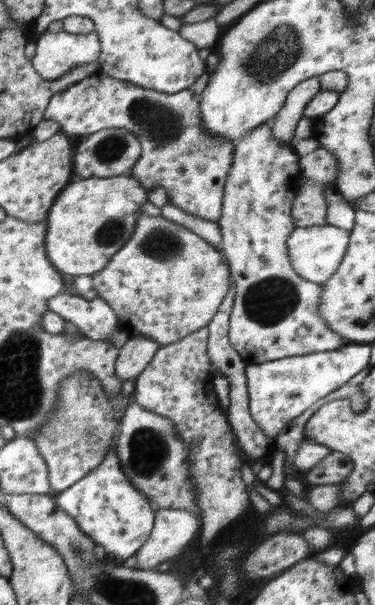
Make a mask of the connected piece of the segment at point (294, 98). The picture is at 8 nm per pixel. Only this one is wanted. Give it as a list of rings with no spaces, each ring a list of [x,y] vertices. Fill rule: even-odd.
[[[315,76],[302,81],[286,95],[282,108],[270,122],[272,134],[279,145],[293,149],[296,125],[302,120],[308,102],[320,91],[320,77]]]

